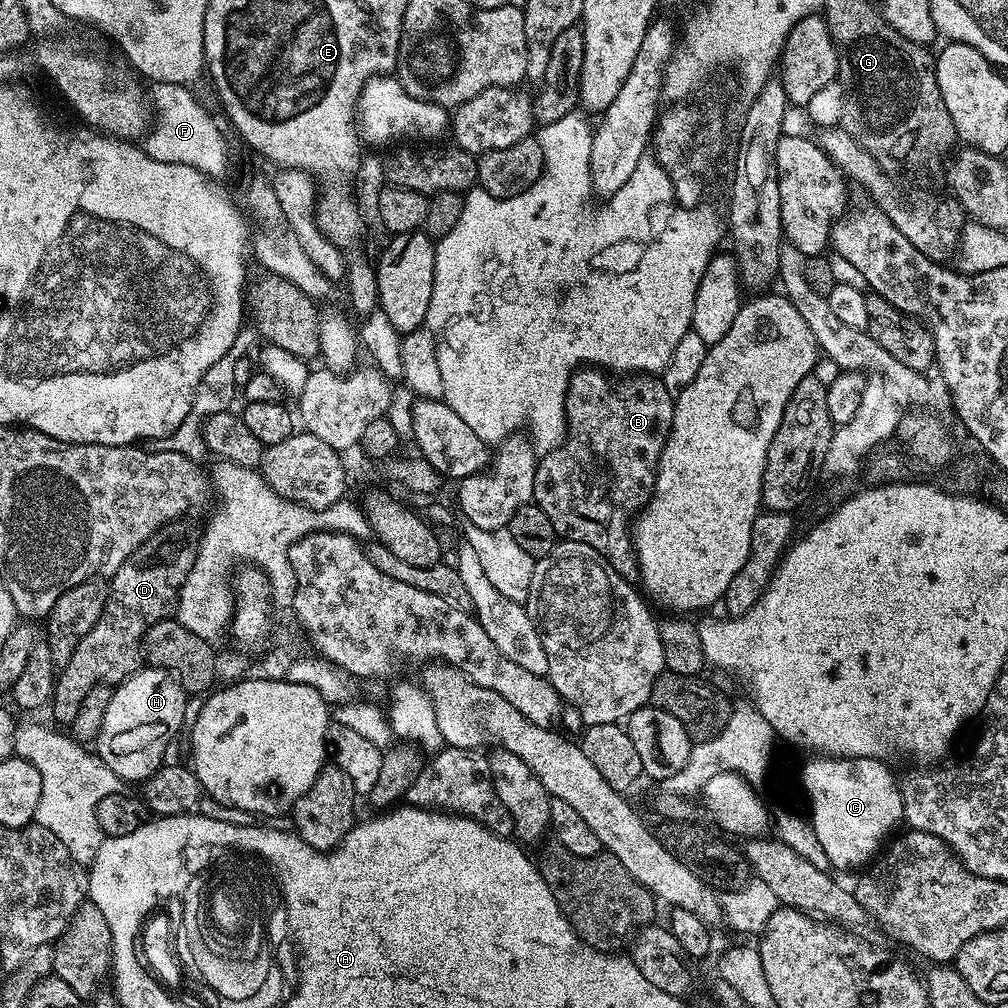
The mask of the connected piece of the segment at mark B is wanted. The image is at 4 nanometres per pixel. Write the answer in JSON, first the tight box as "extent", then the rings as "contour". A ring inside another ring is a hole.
{"extent":[532,370,674,582],"contour":[[[577,370],[573,372],[570,382],[568,383],[568,393],[564,396],[564,419],[566,421],[566,435],[563,442],[553,448],[550,452],[545,452],[539,458],[535,465],[536,473],[534,474],[534,490],[532,499],[538,507],[544,511],[546,518],[550,518],[550,526],[554,526],[557,537],[560,540],[573,540],[582,542],[608,561],[608,565],[620,575],[623,580],[636,582],[640,580],[640,563],[636,557],[636,546],[634,543],[634,517],[644,507],[647,506],[648,500],[652,496],[652,491],[656,489],[656,468],[660,464],[660,455],[668,441],[668,435],[674,422],[674,397],[667,392],[663,379],[653,378],[648,374],[638,374],[633,378],[620,378],[617,384],[611,384],[607,380],[609,377],[600,370]]]}

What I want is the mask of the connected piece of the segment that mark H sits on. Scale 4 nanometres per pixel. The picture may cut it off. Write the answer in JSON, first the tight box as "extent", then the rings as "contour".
{"extent":[94,666,190,782],"contour":[[[151,666],[141,667],[115,685],[102,718],[100,737],[94,742],[95,755],[122,782],[149,780],[165,763],[164,751],[184,724],[190,696],[171,672]]]}

